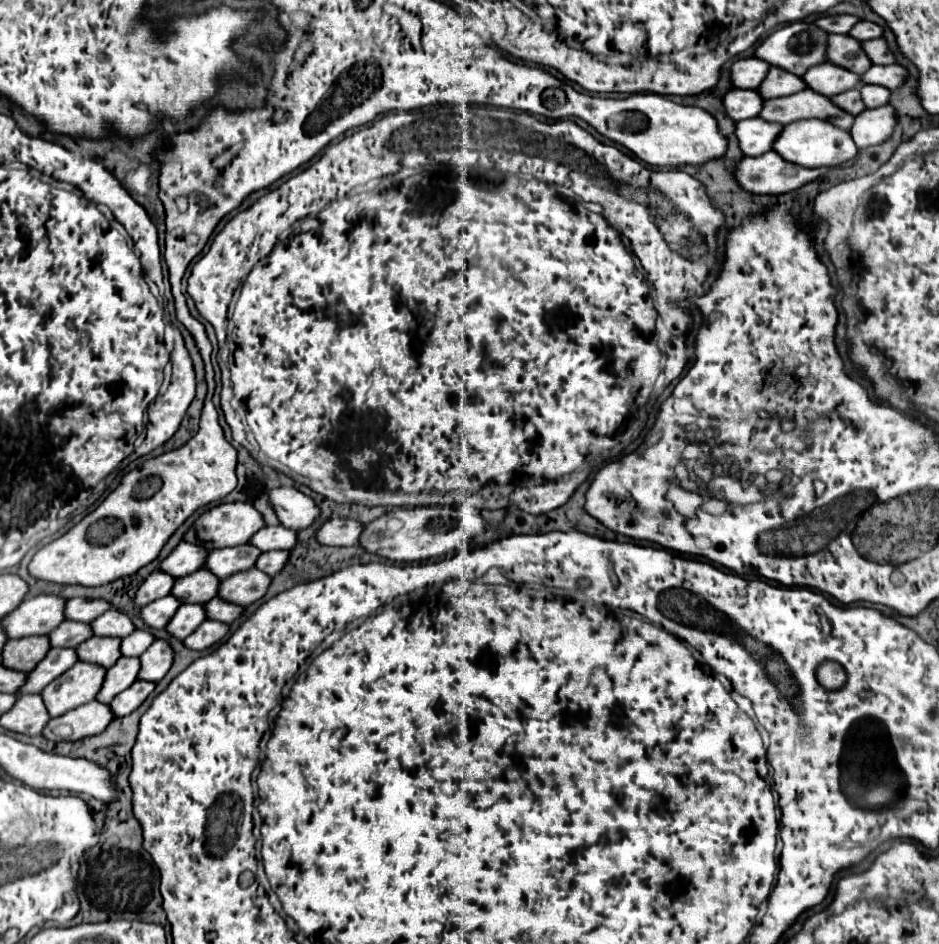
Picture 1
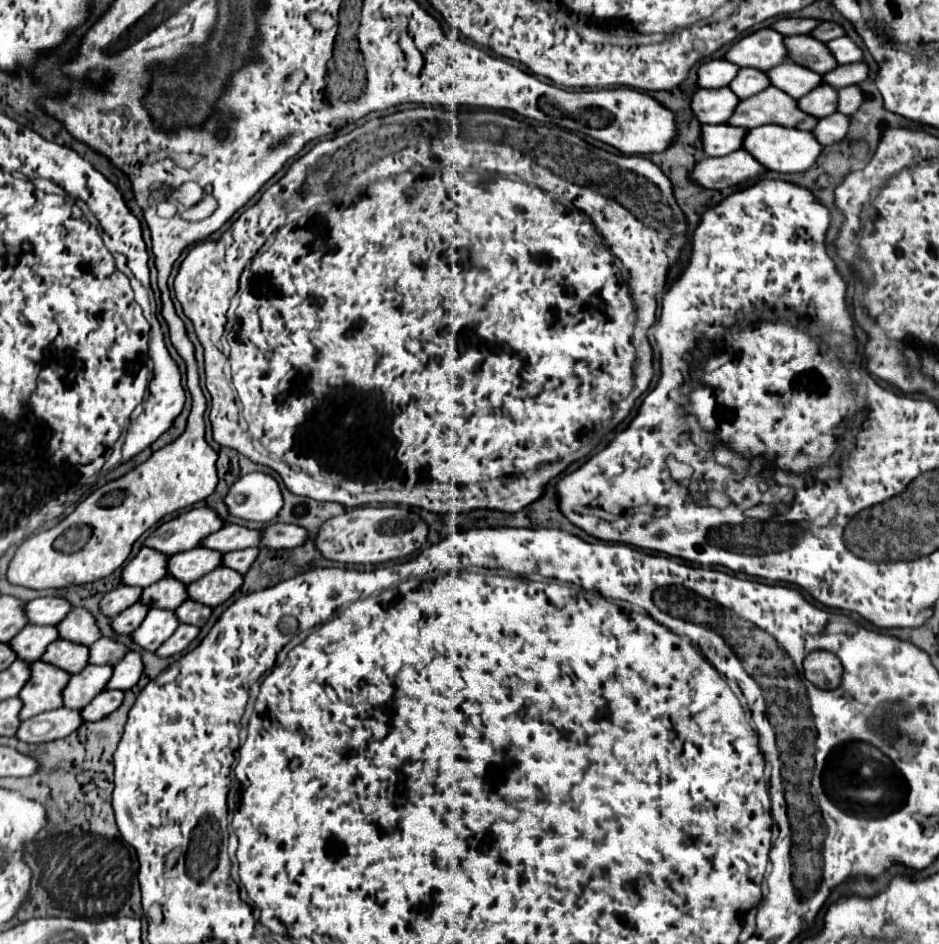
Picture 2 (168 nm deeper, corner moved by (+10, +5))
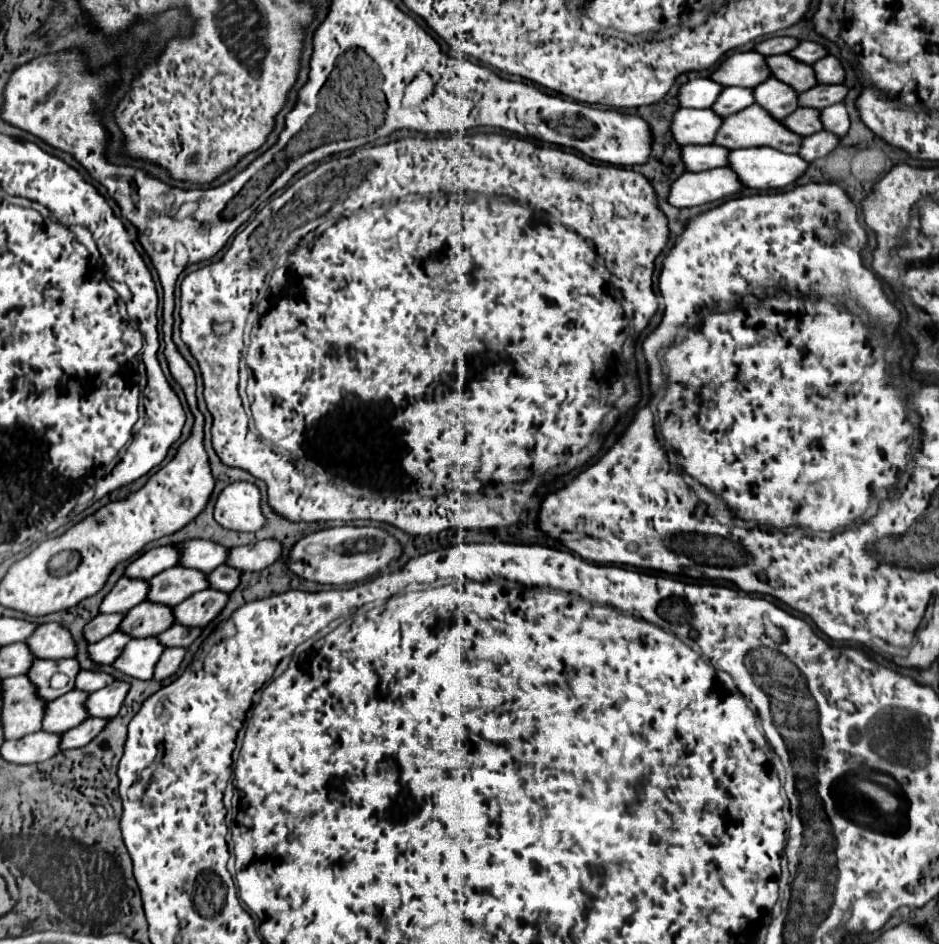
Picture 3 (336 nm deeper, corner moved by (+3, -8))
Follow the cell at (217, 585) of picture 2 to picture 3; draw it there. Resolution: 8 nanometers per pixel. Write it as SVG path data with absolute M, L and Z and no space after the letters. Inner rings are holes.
M207 588L203 592L195 592L193 596L189 596L187 600L183 600L181 604L177 604L173 608L175 612L175 622L183 624L183 626L207 626L227 604L229 596L225 592Z

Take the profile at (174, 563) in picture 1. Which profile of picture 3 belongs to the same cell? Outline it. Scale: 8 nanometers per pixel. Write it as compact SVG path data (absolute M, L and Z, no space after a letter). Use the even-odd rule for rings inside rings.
M121 578L113 586L113 590L103 598L99 612L101 614L125 614L133 606L141 604L149 592L149 584L145 580Z

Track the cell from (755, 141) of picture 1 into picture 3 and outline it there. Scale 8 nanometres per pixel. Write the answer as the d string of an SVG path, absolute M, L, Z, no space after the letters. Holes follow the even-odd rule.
M707 144L707 146L681 146L681 156L683 164L687 164L687 172L701 172L701 170L711 170L719 166L727 166L727 148L721 148L717 144Z

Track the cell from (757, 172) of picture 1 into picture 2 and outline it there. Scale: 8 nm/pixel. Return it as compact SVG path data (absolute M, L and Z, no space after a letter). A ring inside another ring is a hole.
M738 149L724 157L706 157L692 169L692 179L708 189L728 189L746 183L766 173L762 163L756 163L748 151Z

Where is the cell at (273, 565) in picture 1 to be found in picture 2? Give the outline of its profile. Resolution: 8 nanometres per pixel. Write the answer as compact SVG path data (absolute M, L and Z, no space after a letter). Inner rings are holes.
M250 547L250 549L242 549L242 551L230 551L224 555L224 565L230 569L236 569L238 573L246 573L250 569L250 565L256 561L260 549L258 547Z

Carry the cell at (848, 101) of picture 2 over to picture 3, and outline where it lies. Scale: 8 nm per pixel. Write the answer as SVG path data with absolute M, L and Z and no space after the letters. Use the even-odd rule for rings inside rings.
M833 104L833 106L823 108L819 118L821 118L823 130L829 130L837 136L845 136L849 130L849 116L845 110L845 104Z

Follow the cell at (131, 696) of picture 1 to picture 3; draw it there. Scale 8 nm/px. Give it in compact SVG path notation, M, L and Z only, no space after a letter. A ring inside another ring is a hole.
M87 718L85 722L81 722L77 728L69 730L67 734L63 734L63 744L61 750L71 750L71 748L81 748L85 744L89 744L107 724L107 720L101 718Z

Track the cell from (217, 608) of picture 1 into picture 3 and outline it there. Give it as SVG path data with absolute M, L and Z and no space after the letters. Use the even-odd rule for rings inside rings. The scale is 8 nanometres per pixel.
M173 624L171 628L167 628L167 632L161 632L157 636L157 640L165 648L171 648L171 646L187 648L189 644L193 644L199 638L199 634L201 634L199 628L187 628L187 626L181 626L181 624Z

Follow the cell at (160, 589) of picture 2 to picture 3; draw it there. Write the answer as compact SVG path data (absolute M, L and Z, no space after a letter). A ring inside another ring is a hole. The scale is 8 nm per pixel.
M143 602L123 616L123 624L119 624L119 630L127 632L127 636L131 638L147 638L147 636L159 636L169 626L173 626L173 622L175 618L171 608L163 604Z

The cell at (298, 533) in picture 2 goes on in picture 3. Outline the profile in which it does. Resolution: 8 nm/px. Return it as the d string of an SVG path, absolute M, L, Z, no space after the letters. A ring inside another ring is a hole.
M261 540L255 544L231 548L227 554L227 566L239 572L259 572L281 558L281 546L277 540Z

